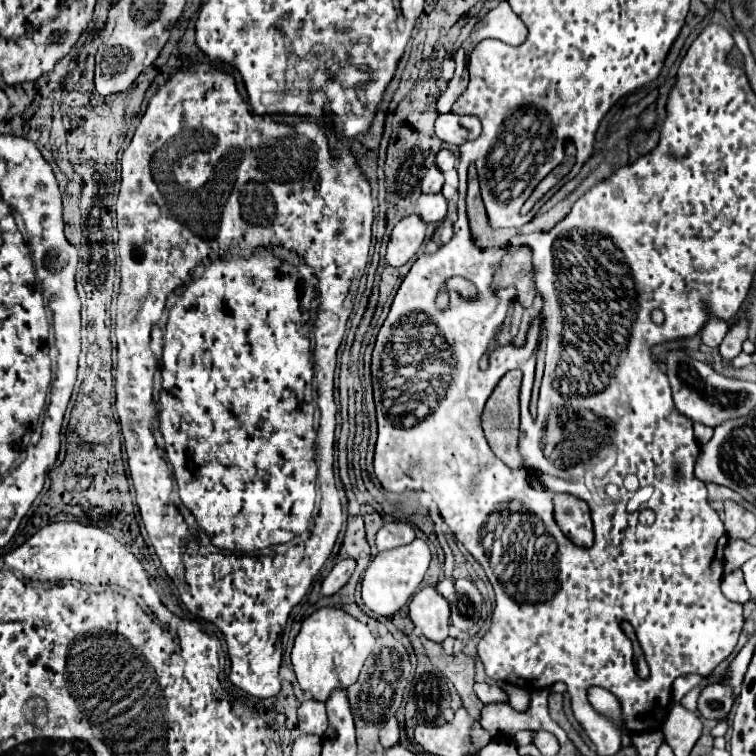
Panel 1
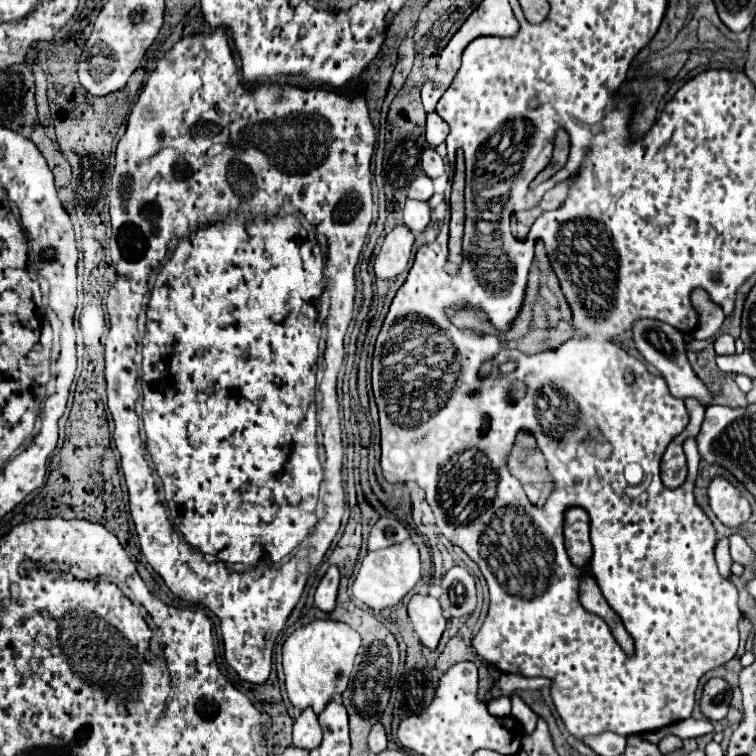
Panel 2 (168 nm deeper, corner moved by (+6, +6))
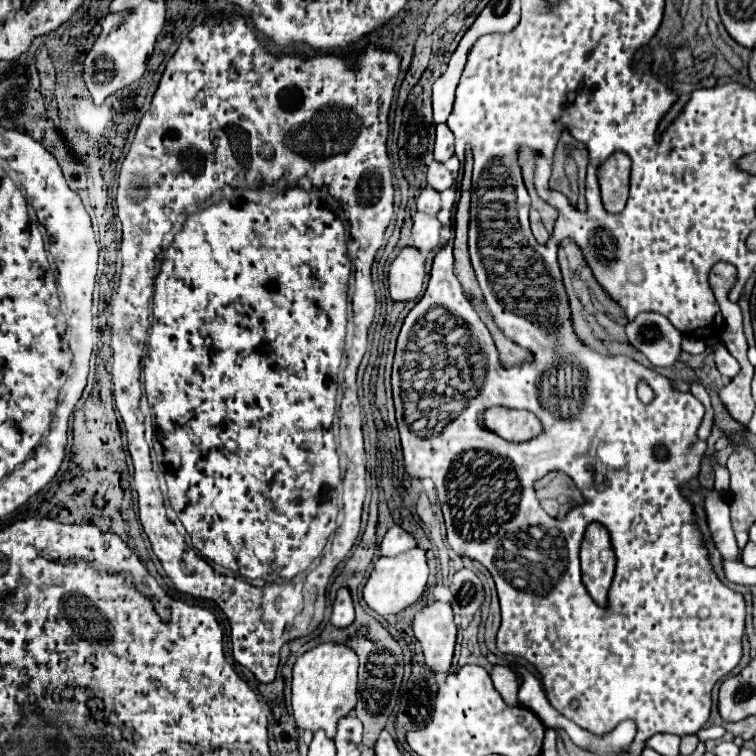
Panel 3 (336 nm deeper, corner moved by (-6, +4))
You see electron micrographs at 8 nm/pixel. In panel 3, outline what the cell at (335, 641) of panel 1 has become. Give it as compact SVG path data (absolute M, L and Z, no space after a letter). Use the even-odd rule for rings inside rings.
M320 644L314 650L302 654L292 670L292 716L302 730L324 730L328 738L334 738L336 724L348 716L356 706L356 670L358 656L340 644Z

